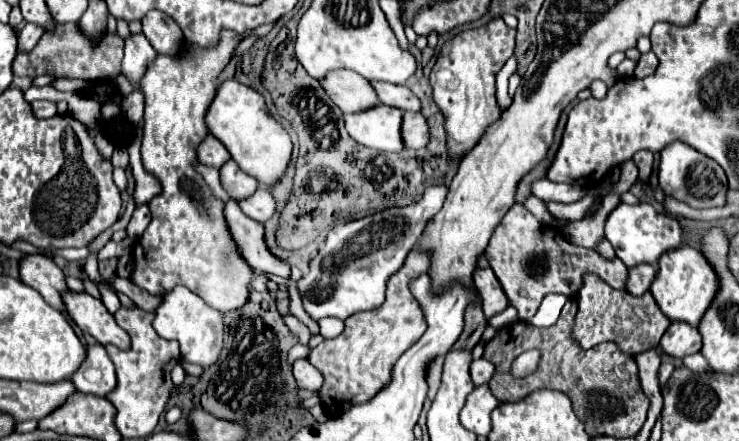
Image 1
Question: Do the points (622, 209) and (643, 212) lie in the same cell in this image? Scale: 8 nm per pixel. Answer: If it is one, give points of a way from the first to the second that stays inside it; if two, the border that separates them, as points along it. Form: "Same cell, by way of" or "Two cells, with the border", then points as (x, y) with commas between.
Same cell, by way of (633, 215)

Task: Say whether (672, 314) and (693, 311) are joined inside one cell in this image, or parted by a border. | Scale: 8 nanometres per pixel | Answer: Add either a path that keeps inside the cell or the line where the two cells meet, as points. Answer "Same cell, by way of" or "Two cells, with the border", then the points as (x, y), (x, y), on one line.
Same cell, by way of (683, 312)

